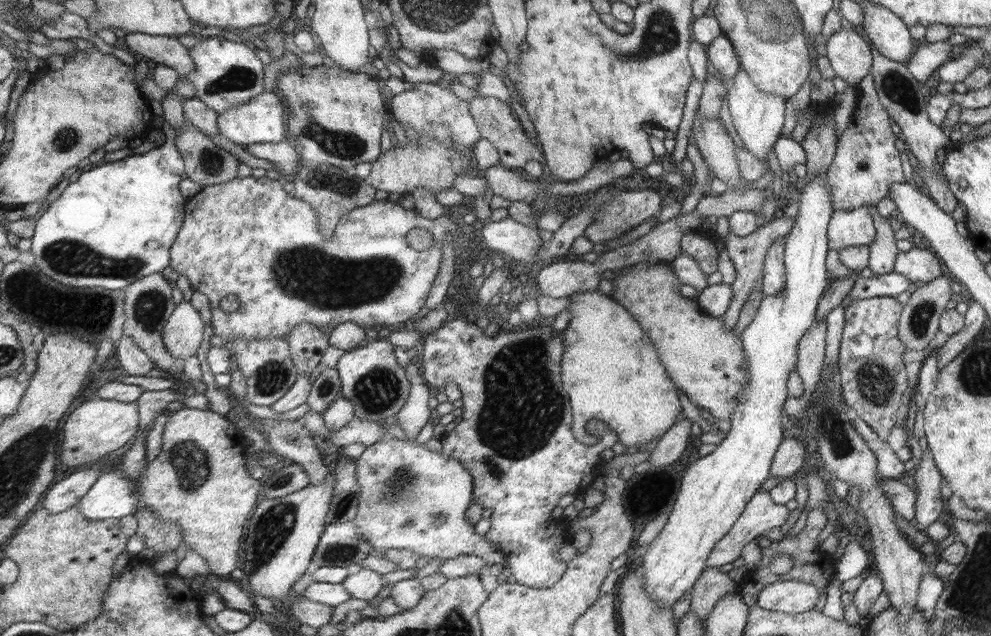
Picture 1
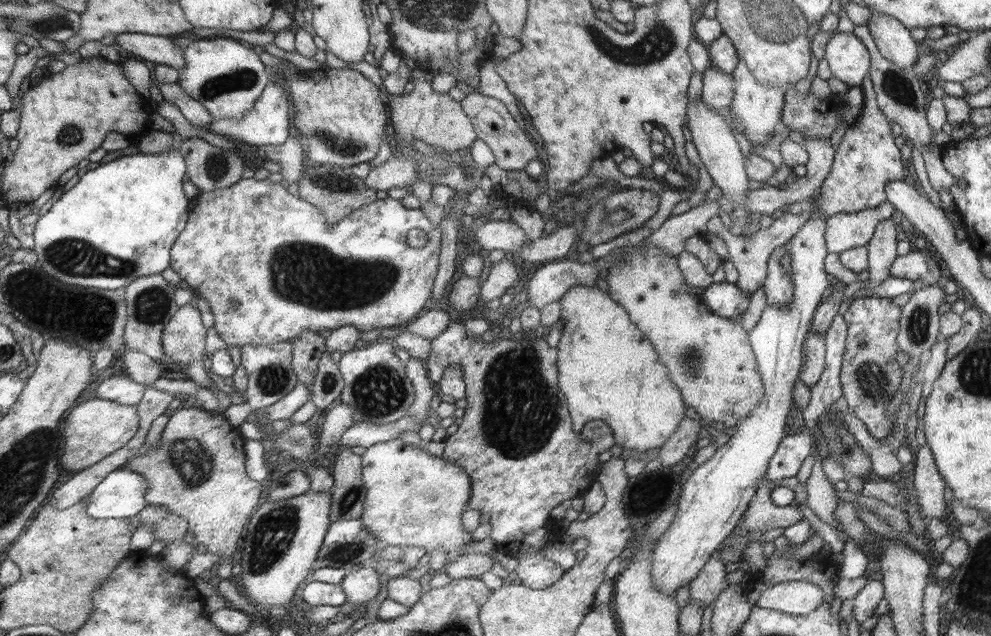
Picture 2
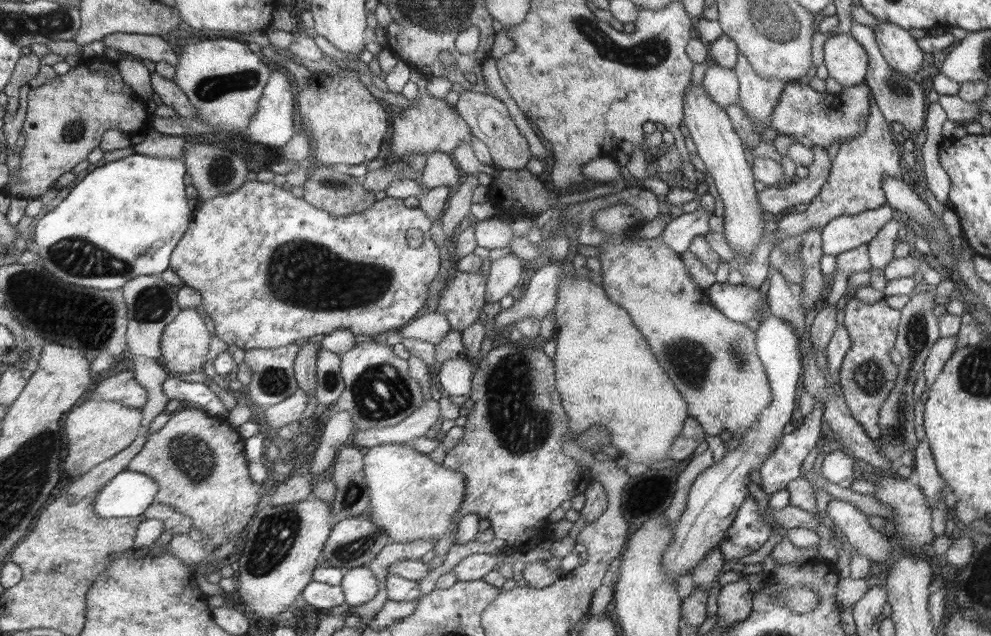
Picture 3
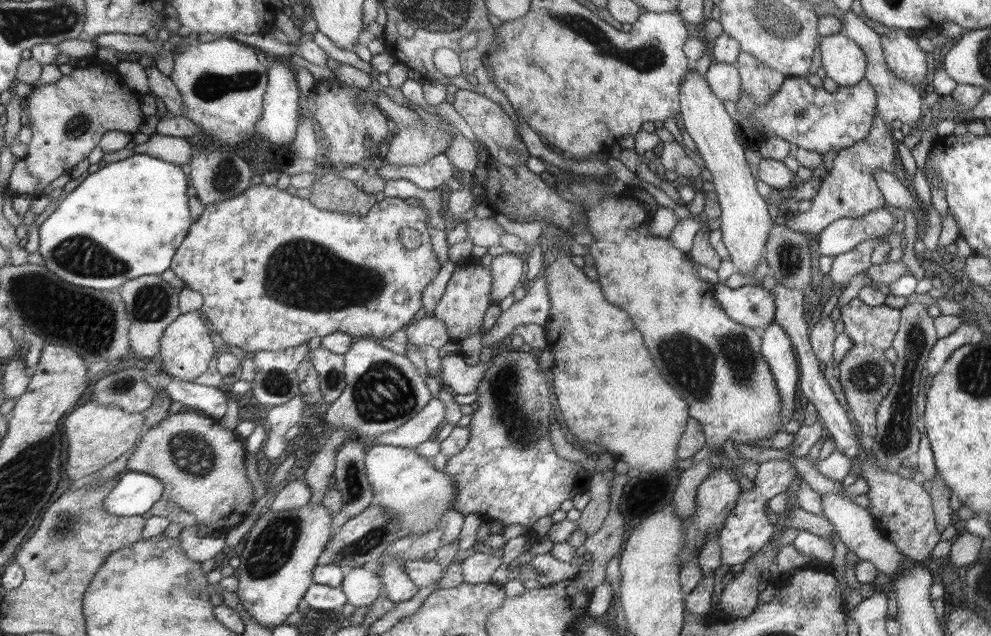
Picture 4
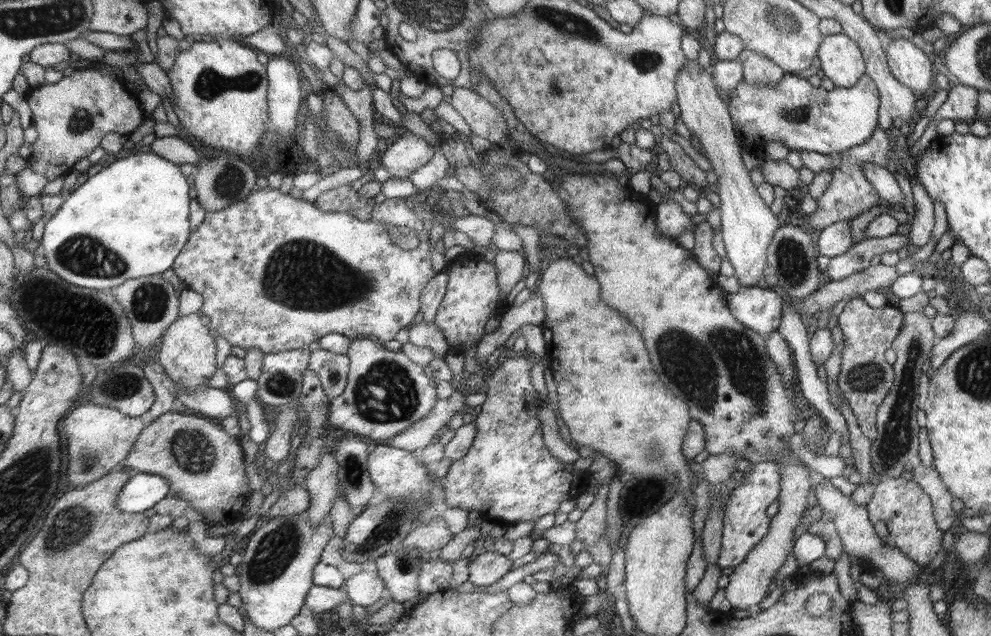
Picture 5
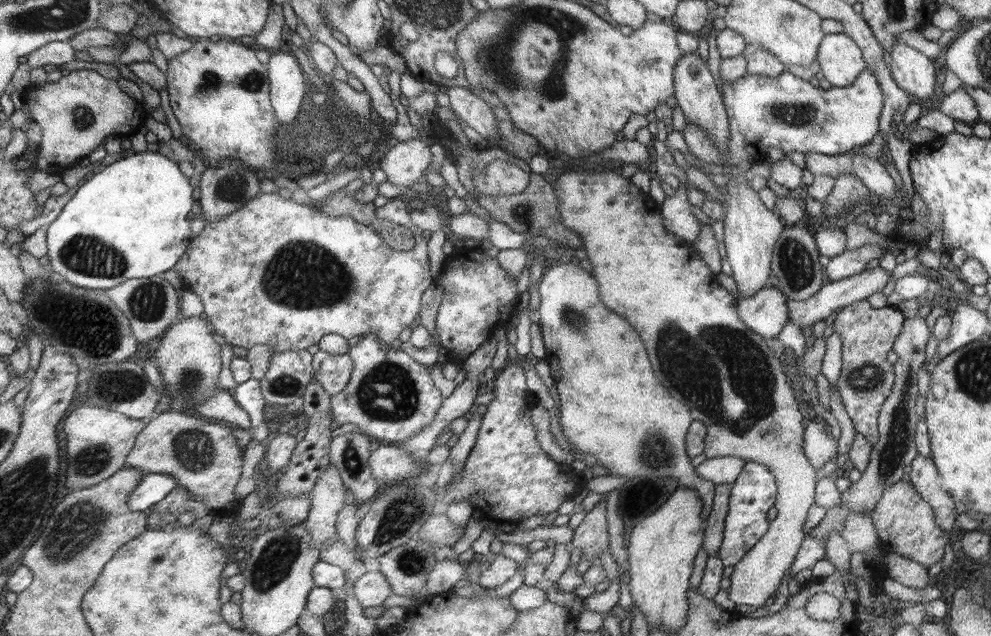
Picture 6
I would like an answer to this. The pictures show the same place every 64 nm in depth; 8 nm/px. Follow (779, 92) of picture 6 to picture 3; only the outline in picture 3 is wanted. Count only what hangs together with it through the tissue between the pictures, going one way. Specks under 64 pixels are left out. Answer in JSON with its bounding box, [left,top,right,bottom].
[769,82,872,150]

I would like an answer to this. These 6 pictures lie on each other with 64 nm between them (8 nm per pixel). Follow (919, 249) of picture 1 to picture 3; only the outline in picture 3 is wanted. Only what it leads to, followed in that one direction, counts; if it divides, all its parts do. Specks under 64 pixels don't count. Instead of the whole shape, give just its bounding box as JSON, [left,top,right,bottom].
[881,254,945,288]

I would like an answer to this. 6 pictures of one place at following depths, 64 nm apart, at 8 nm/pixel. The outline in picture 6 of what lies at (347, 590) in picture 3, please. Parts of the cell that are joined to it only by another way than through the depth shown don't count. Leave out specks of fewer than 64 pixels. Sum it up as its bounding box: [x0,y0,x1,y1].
[354,572,392,608]

